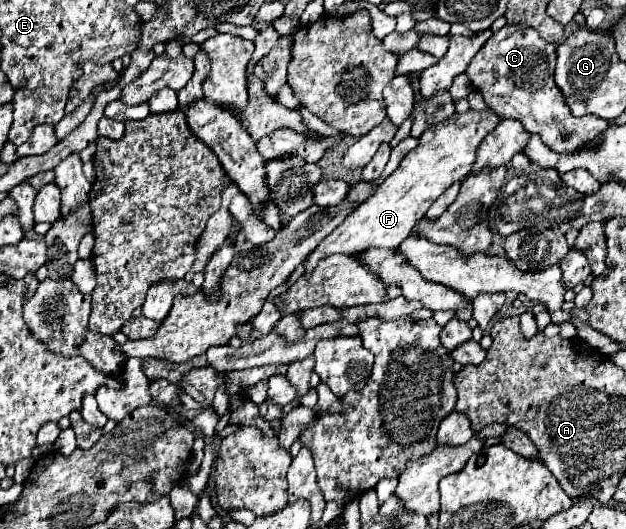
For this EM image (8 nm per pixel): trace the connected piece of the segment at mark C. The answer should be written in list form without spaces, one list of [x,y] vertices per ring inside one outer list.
[[[506,25],[496,31],[472,57],[466,67],[466,75],[494,113],[502,119],[522,121],[524,129],[540,135],[542,143],[552,151],[576,153],[582,147],[600,143],[600,135],[608,129],[608,121],[598,117],[572,117],[554,83],[554,69],[556,47],[552,43],[544,41],[532,27]]]

